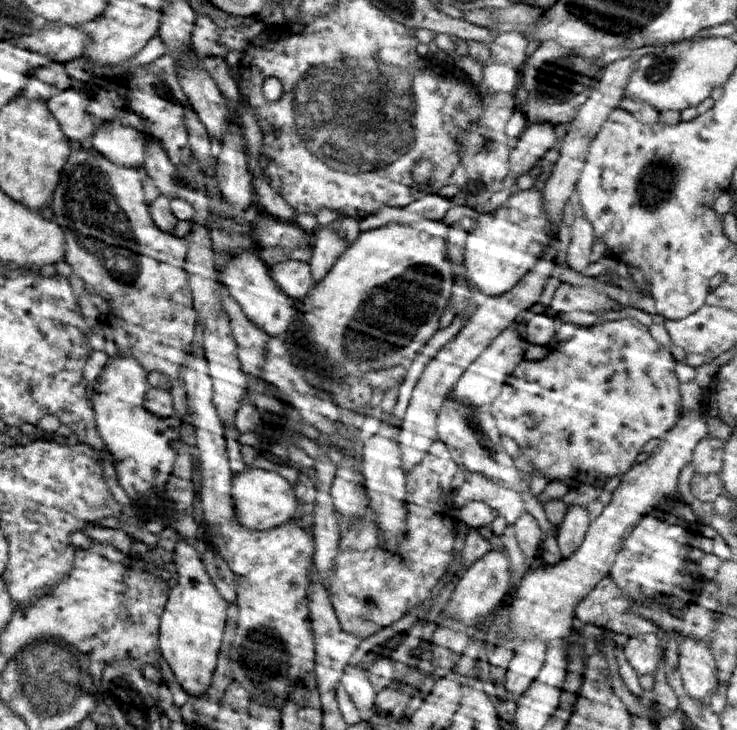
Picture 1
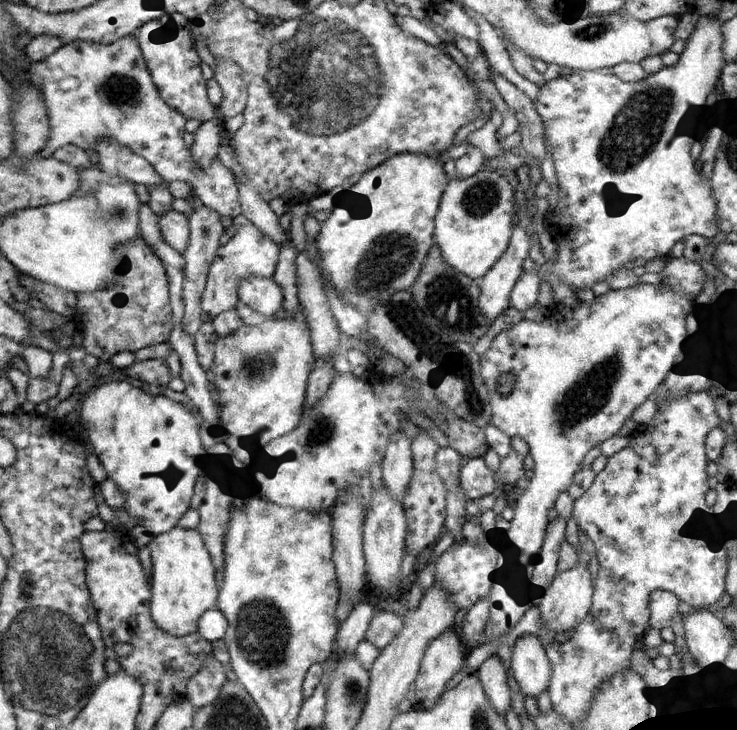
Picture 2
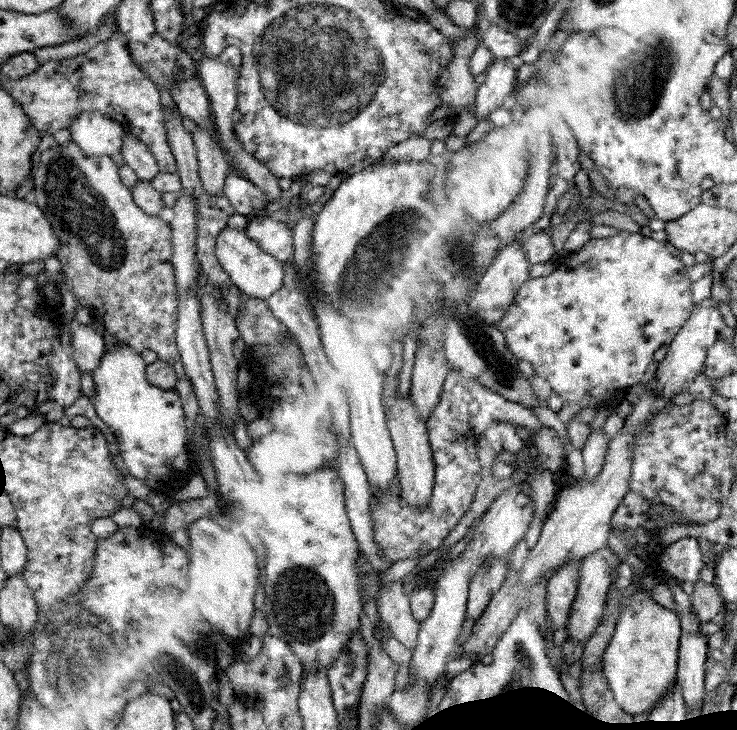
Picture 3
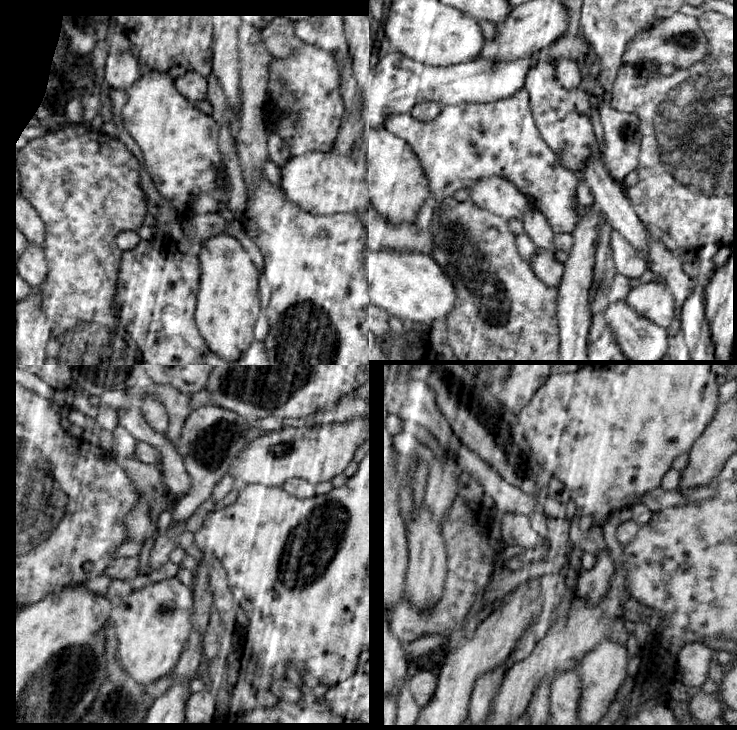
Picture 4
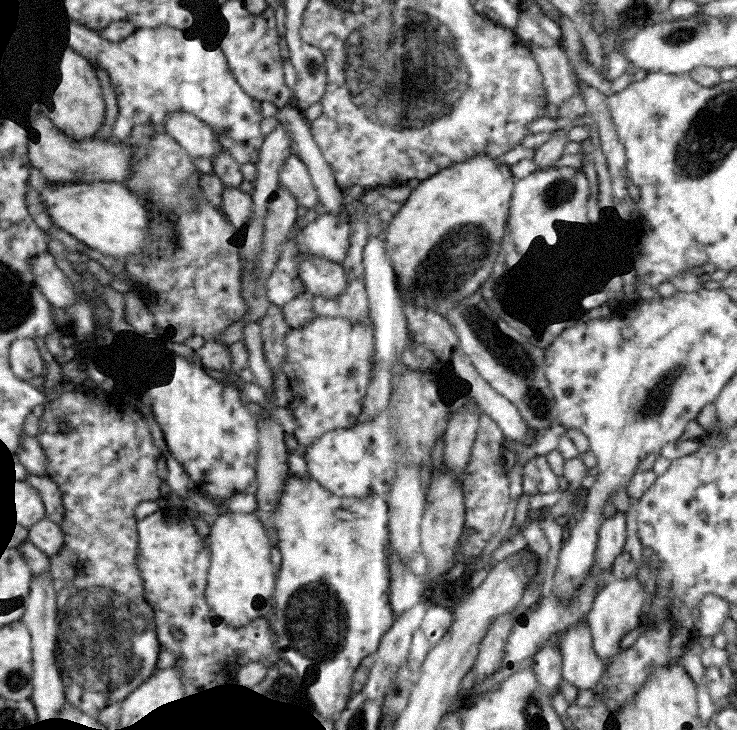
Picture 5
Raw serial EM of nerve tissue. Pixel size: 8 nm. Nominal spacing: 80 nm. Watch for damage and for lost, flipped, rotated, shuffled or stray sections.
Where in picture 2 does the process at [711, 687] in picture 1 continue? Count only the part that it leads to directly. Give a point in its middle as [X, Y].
[708, 642]

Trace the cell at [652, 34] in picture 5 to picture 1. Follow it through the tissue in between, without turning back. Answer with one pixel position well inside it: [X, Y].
[678, 78]

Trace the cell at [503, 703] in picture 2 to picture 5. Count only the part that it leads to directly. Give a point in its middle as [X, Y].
[547, 664]

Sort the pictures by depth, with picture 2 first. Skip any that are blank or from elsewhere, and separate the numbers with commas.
2, 5, 4, 3, 1

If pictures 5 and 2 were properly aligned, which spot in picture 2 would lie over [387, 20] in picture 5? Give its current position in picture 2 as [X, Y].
[306, 29]

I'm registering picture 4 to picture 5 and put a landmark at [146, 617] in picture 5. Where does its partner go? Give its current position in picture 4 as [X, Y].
[134, 347]

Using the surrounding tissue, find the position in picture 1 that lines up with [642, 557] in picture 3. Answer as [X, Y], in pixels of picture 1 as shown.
[605, 650]

